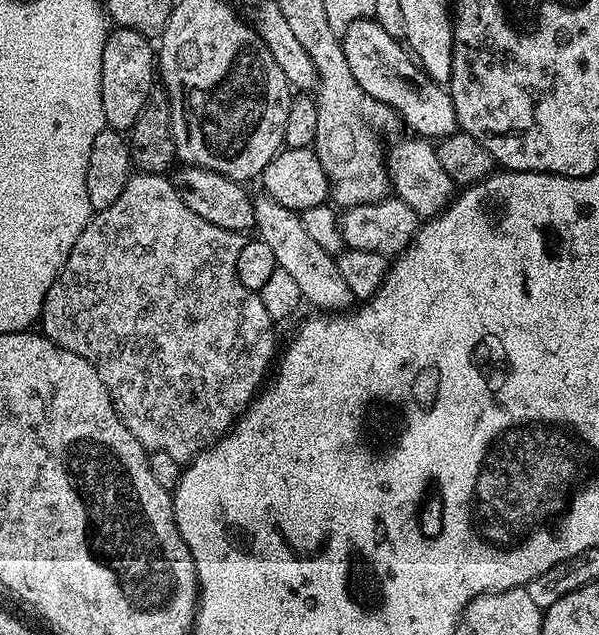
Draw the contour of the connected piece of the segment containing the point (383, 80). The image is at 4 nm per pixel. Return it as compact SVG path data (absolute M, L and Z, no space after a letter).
M393 36L387 37L387 58L375 62L375 86L371 86L369 96L387 103L402 121L404 118L415 129L412 131L416 135L438 140L456 133L455 109L450 93L440 83L434 82Z

